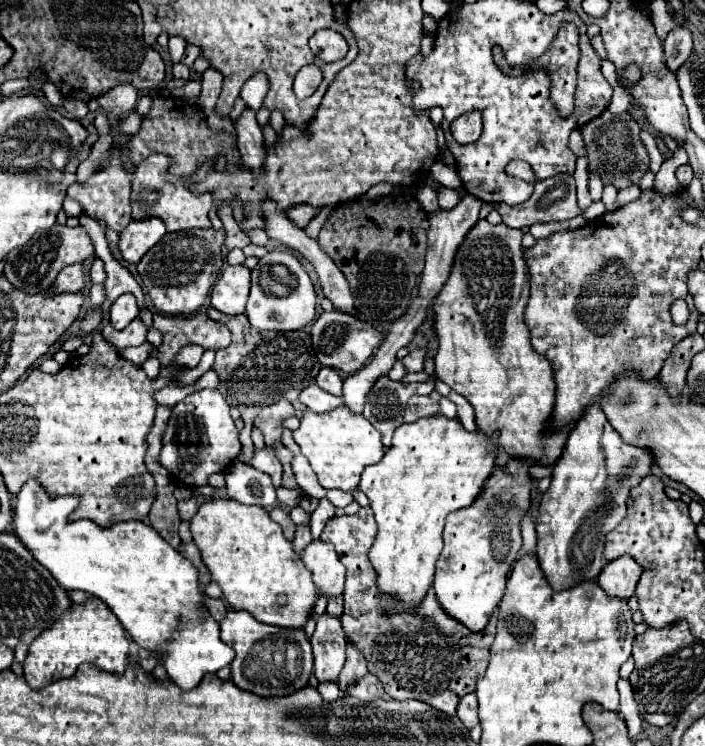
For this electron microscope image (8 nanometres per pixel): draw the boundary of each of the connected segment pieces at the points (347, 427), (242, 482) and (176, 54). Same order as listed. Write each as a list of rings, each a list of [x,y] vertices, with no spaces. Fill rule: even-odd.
[[[338,406],[326,414],[304,412],[300,428],[294,430],[294,440],[300,446],[302,454],[308,458],[324,488],[338,488],[348,492],[358,488],[364,466],[380,462],[386,454],[380,432],[362,414],[356,414],[346,406]]]
[[[236,460],[232,468],[224,470],[224,474],[230,498],[242,504],[256,504],[262,508],[274,508],[278,504],[276,488],[270,476],[256,470],[254,466]]]
[[[172,36],[172,38],[170,38],[168,48],[170,48],[170,58],[172,58],[172,62],[174,62],[174,64],[178,64],[178,62],[182,60],[182,56],[184,56],[186,42],[184,42],[182,38],[178,38],[178,36]]]

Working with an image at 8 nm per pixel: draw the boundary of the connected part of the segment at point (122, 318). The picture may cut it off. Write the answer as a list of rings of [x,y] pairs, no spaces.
[[[122,294],[110,308],[110,324],[118,330],[124,330],[138,316],[138,304],[132,294]]]

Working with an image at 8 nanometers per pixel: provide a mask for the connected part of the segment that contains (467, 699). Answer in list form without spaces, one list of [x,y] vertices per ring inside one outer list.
[[[472,692],[472,694],[466,694],[466,696],[460,700],[460,704],[458,704],[458,714],[456,714],[456,716],[462,720],[462,724],[464,724],[468,730],[478,724],[478,700],[476,700],[476,694],[474,694],[474,692]]]

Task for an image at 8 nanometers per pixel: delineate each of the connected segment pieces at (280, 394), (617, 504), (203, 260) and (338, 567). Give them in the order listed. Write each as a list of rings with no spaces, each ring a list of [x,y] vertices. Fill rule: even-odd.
[[[208,308],[208,316],[214,320],[220,320],[226,328],[230,328],[232,332],[232,342],[230,346],[216,350],[216,360],[214,360],[214,370],[220,376],[220,386],[218,392],[222,392],[222,396],[228,400],[230,406],[236,404],[274,404],[278,398],[286,398],[288,402],[298,400],[298,394],[314,382],[318,370],[320,370],[320,362],[316,360],[315,349],[312,348],[310,336],[304,330],[296,330],[296,332],[276,332],[254,330],[246,318],[246,314],[224,314],[218,312],[216,308]]]
[[[600,402],[584,408],[554,464],[552,484],[544,492],[536,516],[536,556],[554,588],[568,588],[578,580],[600,574],[606,534],[626,518],[630,488],[640,484],[642,478],[652,472],[654,464],[656,456],[652,450],[622,440],[606,420]]]
[[[192,228],[166,234],[140,260],[138,272],[152,306],[168,316],[190,316],[202,308],[224,268],[224,230]],[[148,284],[154,284],[148,288]],[[174,284],[174,286],[162,286]]]
[[[312,542],[302,552],[302,562],[312,572],[312,580],[318,592],[322,592],[326,598],[334,598],[342,594],[344,566],[336,556],[336,550],[332,548],[332,544]]]

